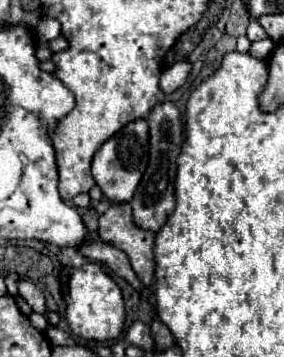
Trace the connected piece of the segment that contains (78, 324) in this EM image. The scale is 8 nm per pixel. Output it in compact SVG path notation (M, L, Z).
M85 262L73 276L69 286L69 302L67 302L67 324L75 336L85 340L113 340L121 334L125 322L125 306L119 286L103 272L97 262Z

